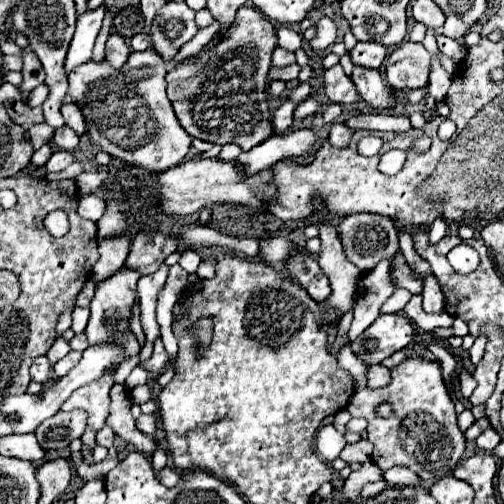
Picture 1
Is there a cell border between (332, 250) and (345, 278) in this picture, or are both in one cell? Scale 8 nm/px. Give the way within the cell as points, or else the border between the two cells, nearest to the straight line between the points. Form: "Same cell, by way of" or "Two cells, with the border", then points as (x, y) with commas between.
Same cell, by way of (339, 264)

